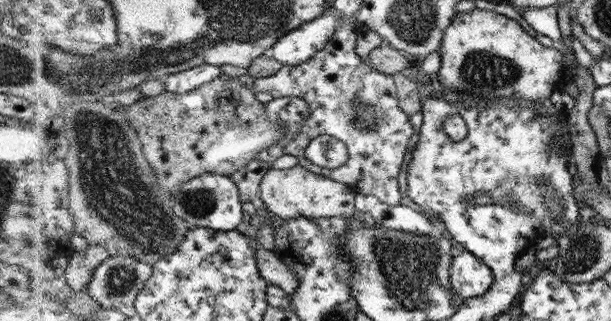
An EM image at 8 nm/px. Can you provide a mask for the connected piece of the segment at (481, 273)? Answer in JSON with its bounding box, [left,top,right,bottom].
[452,250,494,300]

